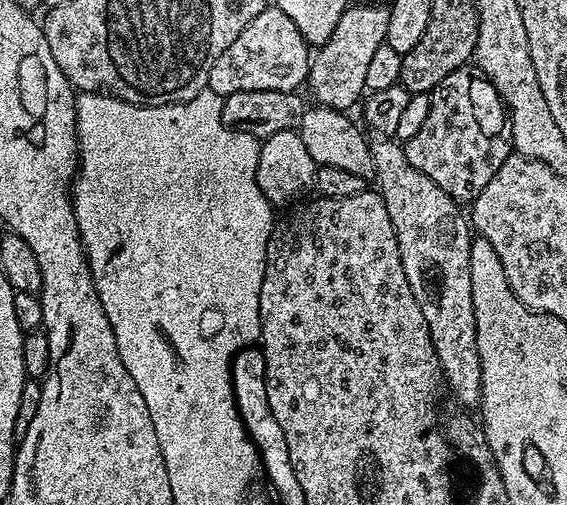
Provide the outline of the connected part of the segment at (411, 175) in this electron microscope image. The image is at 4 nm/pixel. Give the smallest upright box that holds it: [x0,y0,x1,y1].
[369,137,481,409]

